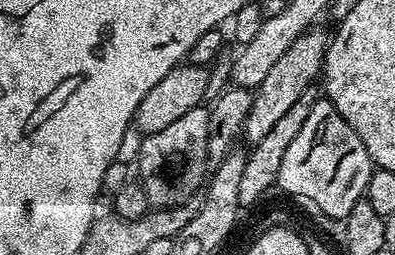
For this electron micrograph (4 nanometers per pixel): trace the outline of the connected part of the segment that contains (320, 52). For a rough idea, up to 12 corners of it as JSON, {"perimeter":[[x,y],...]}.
{"perimeter":[[312,28],[255,87],[242,137],[265,140],[316,85],[329,34]]}

